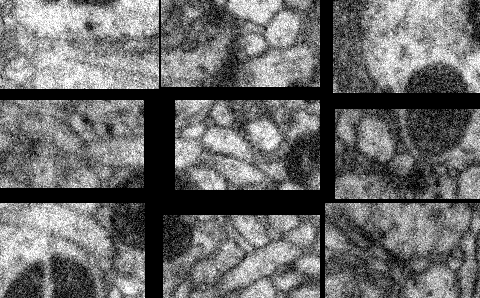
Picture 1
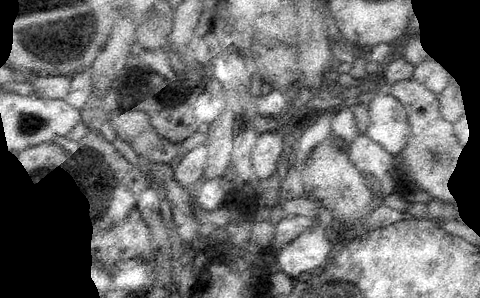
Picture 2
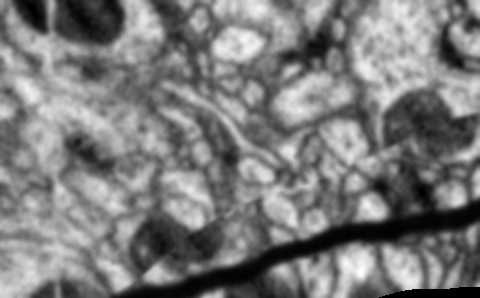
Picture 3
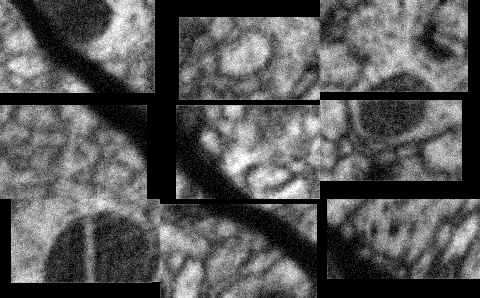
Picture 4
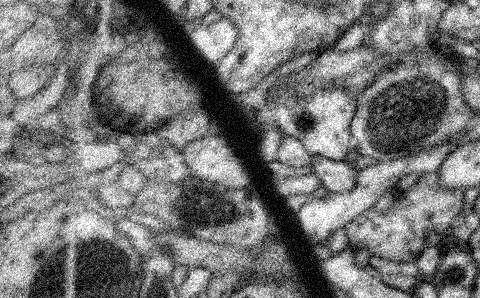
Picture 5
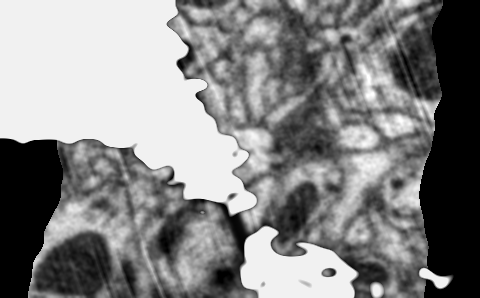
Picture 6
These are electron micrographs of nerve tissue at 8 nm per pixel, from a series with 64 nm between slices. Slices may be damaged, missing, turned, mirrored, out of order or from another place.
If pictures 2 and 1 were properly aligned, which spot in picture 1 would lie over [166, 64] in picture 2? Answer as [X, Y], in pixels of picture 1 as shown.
[119, 175]

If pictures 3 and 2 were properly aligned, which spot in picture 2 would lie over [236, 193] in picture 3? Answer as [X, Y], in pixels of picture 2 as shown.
[240, 146]

